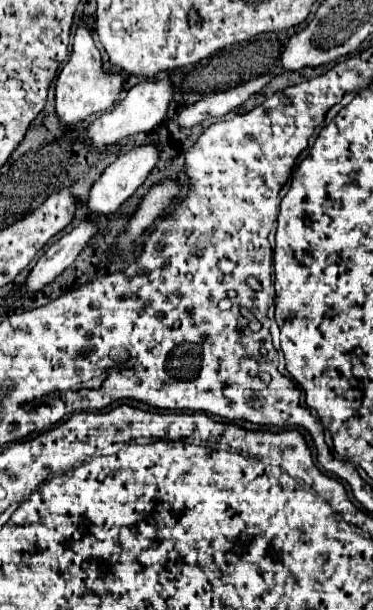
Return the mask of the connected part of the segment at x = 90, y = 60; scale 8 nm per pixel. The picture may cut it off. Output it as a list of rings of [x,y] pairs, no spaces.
[[[81,23],[75,39],[73,39],[73,51],[69,61],[65,63],[65,67],[61,69],[61,73],[57,75],[57,83],[55,83],[55,115],[59,117],[59,121],[67,127],[85,121],[91,115],[97,113],[105,113],[109,111],[115,101],[119,99],[123,87],[123,77],[121,75],[105,75],[101,69],[101,55],[93,43],[91,31]]]

